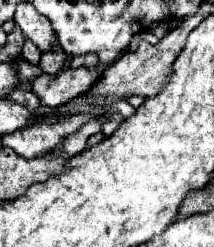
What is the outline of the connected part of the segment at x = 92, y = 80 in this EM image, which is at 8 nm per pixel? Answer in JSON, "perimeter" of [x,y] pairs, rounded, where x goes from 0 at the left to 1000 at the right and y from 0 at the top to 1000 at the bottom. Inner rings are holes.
{"perimeter":[[[304,271],[294,296],[266,304],[182,304],[154,328],[154,368],[182,385],[192,417],[238,425],[238,433],[276,433],[322,417],[332,401],[407,377],[463,320],[472,320],[472,287],[444,271],[369,271],[369,279],[332,279]]]}

